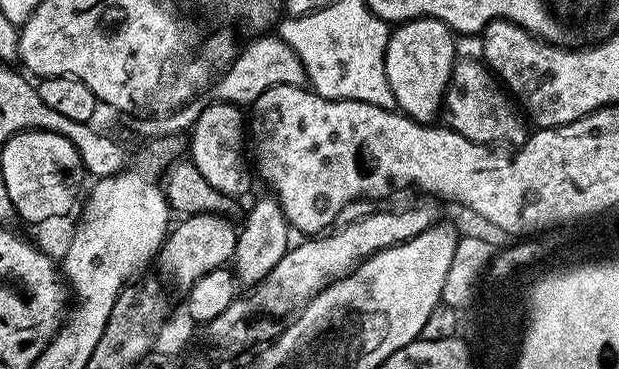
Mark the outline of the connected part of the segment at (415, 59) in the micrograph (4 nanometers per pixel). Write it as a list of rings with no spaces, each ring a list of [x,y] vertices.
[[[413,18],[410,22],[395,25],[391,29],[384,56],[384,68],[388,76],[388,84],[392,88],[394,105],[401,113],[427,124],[433,123],[437,119],[434,117],[437,116],[438,110],[443,109],[446,86],[449,84],[450,74],[456,63],[454,40],[455,35],[450,27],[435,18]]]

